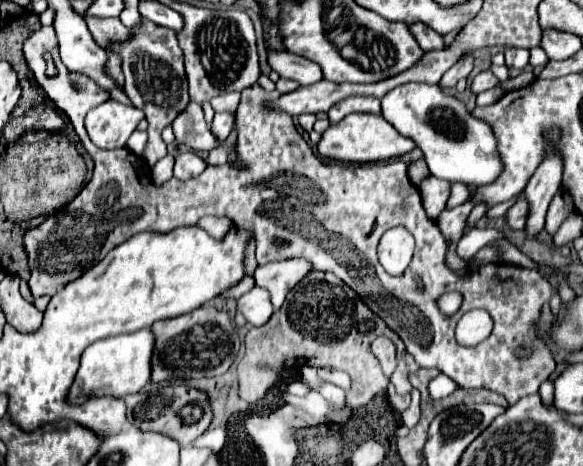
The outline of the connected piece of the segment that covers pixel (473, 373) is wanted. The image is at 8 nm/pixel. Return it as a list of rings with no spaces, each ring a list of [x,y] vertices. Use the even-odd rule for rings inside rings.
[[[41,26],[33,32],[23,42],[23,56],[35,82],[53,104],[67,114],[85,150],[95,160],[93,178],[81,194],[69,202],[65,210],[59,210],[53,218],[47,218],[41,226],[25,234],[33,296],[53,296],[61,286],[79,278],[87,266],[105,258],[115,246],[137,232],[169,232],[177,226],[195,226],[197,220],[207,214],[227,216],[239,228],[255,230],[259,262],[267,264],[303,256],[309,258],[317,270],[333,272],[353,288],[375,314],[381,314],[421,368],[437,368],[461,388],[487,388],[515,404],[519,398],[537,392],[541,382],[555,372],[557,364],[551,348],[539,334],[539,316],[543,304],[557,294],[557,288],[539,272],[509,264],[489,264],[473,272],[469,270],[465,278],[457,278],[445,266],[445,240],[437,224],[427,218],[421,196],[411,184],[403,160],[355,166],[325,162],[309,142],[303,140],[289,114],[271,114],[265,110],[265,102],[277,100],[281,94],[277,90],[267,92],[259,84],[253,84],[241,90],[237,108],[237,132],[241,132],[237,150],[249,168],[235,170],[229,164],[211,166],[197,178],[171,178],[163,186],[155,186],[147,170],[143,172],[143,160],[131,150],[101,150],[89,140],[83,126],[85,114],[93,106],[109,100],[109,92],[89,76],[69,72],[63,66],[53,26]],[[43,52],[51,52],[59,68],[59,76],[53,80],[45,78],[47,64]],[[71,82],[81,82],[81,90],[73,90]],[[395,226],[405,226],[415,238],[413,260],[401,278],[389,276],[377,260],[381,236]],[[277,238],[283,238],[285,246],[277,246]],[[451,290],[463,296],[463,304],[453,316],[445,316],[437,308],[437,298]],[[473,308],[485,308],[493,316],[495,326],[481,346],[461,346],[455,340],[455,326],[457,320]],[[523,342],[531,342],[537,352],[531,358],[517,360],[513,350]]]

